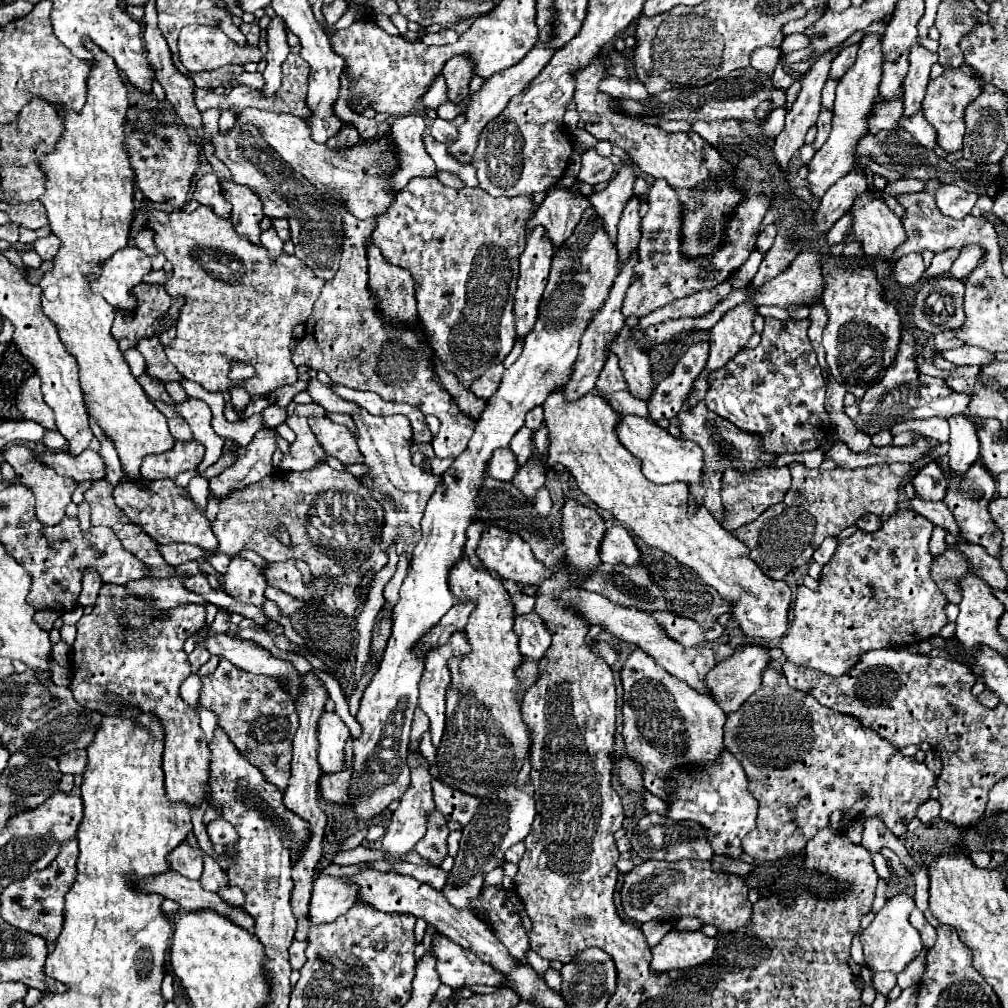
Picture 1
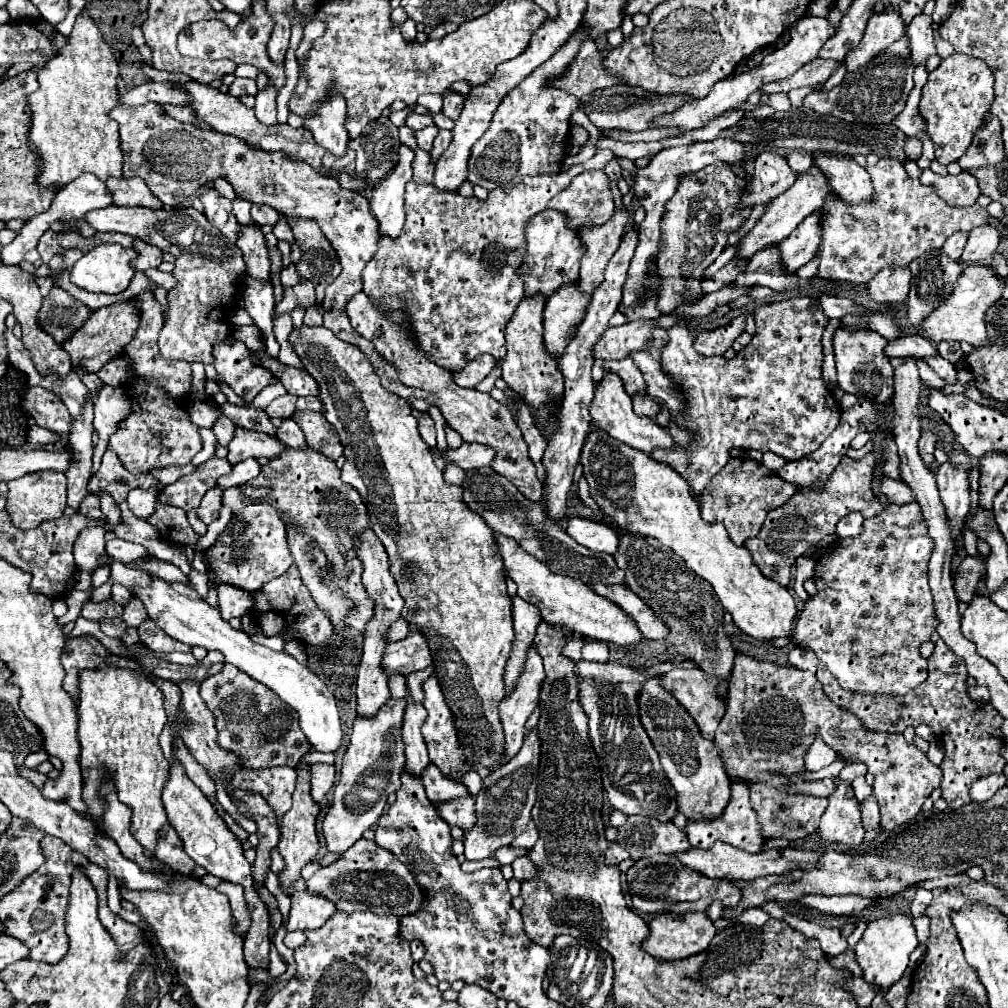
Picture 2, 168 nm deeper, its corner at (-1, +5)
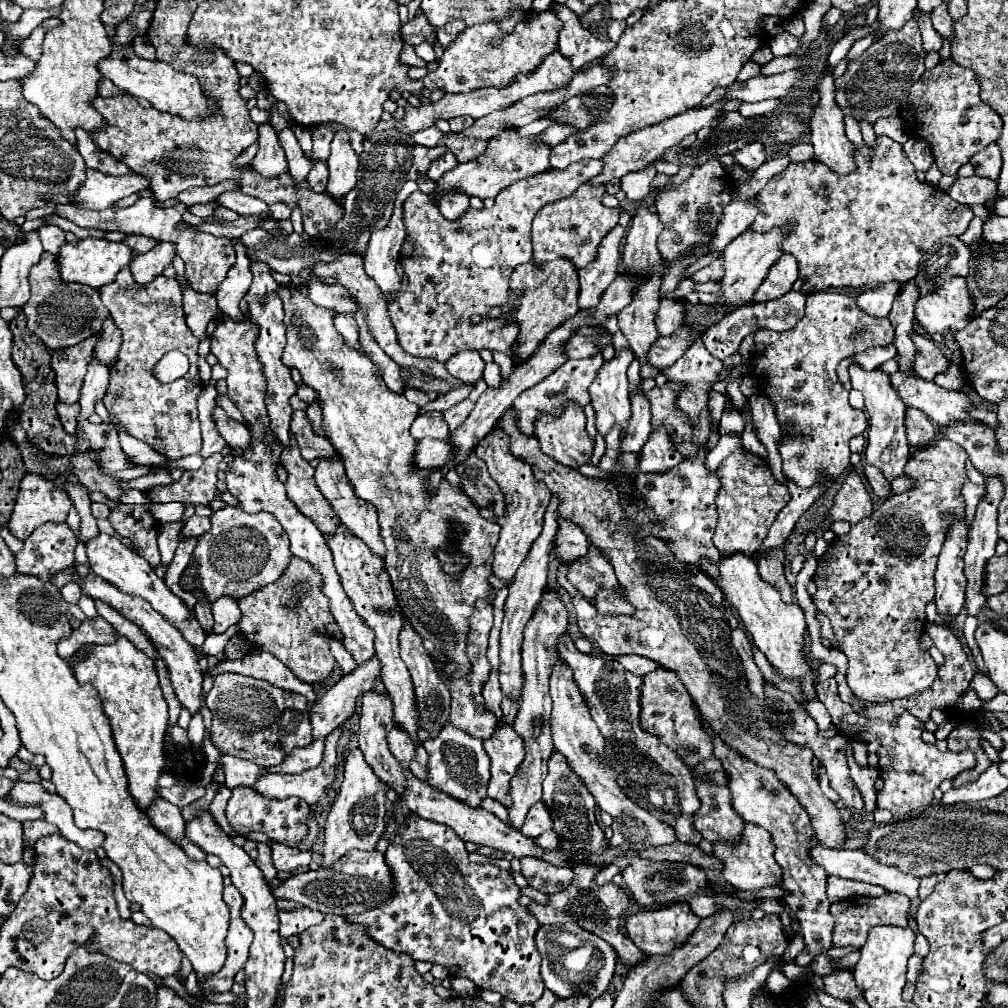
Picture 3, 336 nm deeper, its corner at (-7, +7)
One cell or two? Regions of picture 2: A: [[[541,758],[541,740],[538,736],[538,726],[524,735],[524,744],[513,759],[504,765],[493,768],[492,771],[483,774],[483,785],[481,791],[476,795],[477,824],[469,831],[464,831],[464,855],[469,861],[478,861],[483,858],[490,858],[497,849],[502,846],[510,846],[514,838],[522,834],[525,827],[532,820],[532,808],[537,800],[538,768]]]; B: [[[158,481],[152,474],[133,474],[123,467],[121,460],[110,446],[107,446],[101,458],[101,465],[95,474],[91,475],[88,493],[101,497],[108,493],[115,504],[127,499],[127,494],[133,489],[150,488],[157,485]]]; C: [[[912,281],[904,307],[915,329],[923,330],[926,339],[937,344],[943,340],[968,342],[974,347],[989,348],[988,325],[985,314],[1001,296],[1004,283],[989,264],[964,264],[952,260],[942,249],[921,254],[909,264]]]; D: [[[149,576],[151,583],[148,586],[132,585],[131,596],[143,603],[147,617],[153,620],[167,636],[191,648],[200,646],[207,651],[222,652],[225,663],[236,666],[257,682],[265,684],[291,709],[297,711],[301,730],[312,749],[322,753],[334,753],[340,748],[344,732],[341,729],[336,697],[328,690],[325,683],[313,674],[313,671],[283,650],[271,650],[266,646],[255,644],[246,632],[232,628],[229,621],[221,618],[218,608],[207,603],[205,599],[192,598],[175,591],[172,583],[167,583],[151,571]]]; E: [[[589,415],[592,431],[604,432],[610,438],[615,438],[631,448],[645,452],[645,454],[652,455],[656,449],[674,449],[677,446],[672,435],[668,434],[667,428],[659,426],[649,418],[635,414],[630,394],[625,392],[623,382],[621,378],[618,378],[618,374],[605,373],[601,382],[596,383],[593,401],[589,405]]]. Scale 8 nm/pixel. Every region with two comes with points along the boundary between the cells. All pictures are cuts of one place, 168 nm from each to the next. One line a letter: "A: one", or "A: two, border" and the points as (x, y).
A: one
B: one
C: two, border (965, 264), (962, 272), (951, 285), (945, 300), (923, 320), (919, 328)
D: one
E: one

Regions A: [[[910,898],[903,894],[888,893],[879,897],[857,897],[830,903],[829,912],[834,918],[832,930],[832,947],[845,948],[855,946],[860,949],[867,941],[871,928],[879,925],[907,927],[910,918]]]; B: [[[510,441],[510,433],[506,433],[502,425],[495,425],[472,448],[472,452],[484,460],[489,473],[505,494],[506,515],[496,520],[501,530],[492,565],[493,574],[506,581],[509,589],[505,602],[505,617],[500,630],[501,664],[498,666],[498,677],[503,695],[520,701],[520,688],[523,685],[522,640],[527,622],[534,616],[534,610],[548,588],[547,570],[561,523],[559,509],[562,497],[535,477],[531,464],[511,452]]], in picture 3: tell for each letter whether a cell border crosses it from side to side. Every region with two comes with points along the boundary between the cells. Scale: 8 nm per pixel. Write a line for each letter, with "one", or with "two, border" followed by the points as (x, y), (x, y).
A: one
B: two, border (552, 492), (543, 512), (542, 527), (530, 545), (525, 558), (511, 578), (510, 583)

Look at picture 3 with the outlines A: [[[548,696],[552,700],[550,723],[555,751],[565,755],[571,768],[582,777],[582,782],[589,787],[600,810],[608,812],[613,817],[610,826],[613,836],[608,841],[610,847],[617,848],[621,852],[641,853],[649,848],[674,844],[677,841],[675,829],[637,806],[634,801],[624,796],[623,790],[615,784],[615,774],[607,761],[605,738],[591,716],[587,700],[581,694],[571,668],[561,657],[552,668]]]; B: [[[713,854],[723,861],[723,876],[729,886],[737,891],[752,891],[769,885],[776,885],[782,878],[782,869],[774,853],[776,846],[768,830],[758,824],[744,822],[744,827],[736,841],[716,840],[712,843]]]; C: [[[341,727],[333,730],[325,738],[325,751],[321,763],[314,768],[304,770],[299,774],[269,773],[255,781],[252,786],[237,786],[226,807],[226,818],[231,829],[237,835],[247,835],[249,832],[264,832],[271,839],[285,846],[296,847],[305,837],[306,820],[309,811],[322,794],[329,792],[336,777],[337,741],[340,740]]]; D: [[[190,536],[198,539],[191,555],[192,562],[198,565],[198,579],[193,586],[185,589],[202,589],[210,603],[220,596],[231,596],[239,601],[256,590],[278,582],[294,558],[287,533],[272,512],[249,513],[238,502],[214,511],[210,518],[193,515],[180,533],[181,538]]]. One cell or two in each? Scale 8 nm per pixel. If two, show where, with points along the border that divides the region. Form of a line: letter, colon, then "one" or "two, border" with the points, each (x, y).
A: one
B: one
C: two, border (251, 786), (264, 795), (274, 798), (298, 796), (311, 807)
D: two, border (210, 517), (210, 528), (198, 539)

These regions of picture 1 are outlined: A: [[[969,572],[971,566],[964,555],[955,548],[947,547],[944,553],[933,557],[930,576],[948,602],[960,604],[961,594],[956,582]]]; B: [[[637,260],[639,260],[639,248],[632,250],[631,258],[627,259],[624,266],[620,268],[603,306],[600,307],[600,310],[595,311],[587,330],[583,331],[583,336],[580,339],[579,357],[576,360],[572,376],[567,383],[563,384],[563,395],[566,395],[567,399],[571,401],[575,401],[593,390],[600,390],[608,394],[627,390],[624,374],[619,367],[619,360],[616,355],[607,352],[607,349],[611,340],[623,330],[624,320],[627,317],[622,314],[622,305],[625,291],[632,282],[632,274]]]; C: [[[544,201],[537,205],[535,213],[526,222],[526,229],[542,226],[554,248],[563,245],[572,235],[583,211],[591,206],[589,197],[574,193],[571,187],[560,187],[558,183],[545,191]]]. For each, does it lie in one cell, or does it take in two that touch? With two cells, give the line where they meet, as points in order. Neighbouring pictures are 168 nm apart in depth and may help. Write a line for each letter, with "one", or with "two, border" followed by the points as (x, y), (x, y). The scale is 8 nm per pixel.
A: one
B: two, border (607, 352), (594, 383), (595, 389)
C: one

